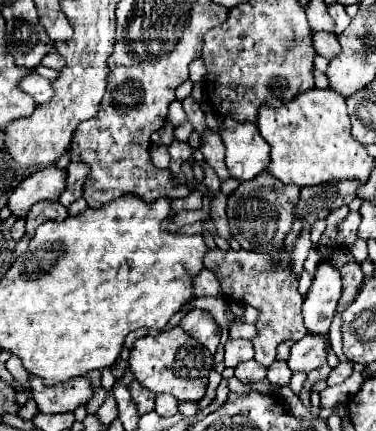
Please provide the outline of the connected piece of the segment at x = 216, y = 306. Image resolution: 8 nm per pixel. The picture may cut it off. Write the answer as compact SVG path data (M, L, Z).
M191 297L185 305L191 305L191 303L193 303L193 309L203 309L203 311L211 313L220 328L230 329L231 323L233 323L233 313L231 313L227 301L217 299L217 297Z

